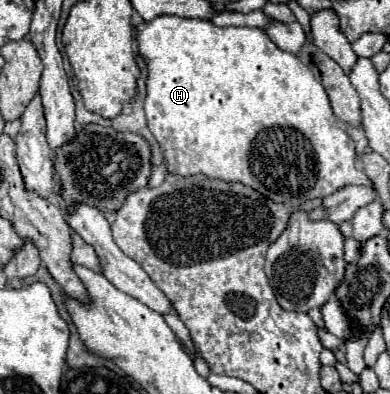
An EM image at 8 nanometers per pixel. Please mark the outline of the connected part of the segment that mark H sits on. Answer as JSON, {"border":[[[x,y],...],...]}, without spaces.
{"border":[[[180,16],[140,22],[140,24],[134,26],[134,30],[136,30],[138,52],[146,60],[146,68],[148,68],[148,78],[146,78],[146,90],[148,90],[148,94],[146,94],[146,118],[148,118],[148,128],[150,128],[150,132],[156,136],[156,140],[162,146],[162,152],[166,156],[166,164],[168,164],[168,172],[170,174],[180,174],[180,176],[204,174],[204,176],[226,180],[226,182],[242,182],[242,184],[258,190],[266,198],[286,204],[288,208],[300,208],[308,200],[326,198],[326,196],[330,196],[332,192],[340,190],[346,184],[372,184],[370,178],[364,172],[356,170],[356,164],[354,164],[356,162],[354,142],[338,126],[338,122],[336,122],[336,118],[332,114],[332,106],[330,106],[330,100],[328,100],[328,94],[326,94],[324,86],[314,78],[314,74],[300,62],[300,58],[296,54],[280,50],[266,36],[264,30],[246,28],[246,26],[224,26],[224,28],[220,28],[220,26],[212,24],[210,20],[180,18]]]}

